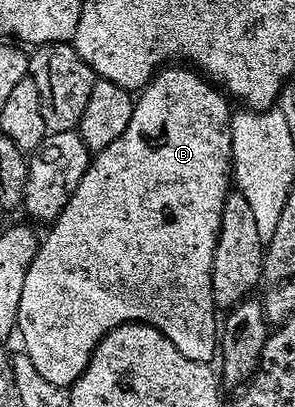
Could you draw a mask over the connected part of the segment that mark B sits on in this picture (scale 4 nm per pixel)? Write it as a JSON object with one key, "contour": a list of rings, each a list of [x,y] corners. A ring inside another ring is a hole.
{"contour":[[[189,67],[162,68],[134,100],[131,123],[127,123],[127,131],[123,131],[123,135],[119,135],[119,139],[115,139],[111,147],[96,150],[87,171],[79,179],[79,183],[73,186],[67,207],[61,209],[57,220],[48,226],[49,234],[38,244],[37,253],[26,271],[23,295],[19,299],[16,332],[21,333],[21,341],[25,344],[22,345],[24,353],[29,356],[31,363],[35,363],[35,371],[39,371],[39,375],[43,375],[47,383],[55,383],[55,387],[60,389],[73,385],[75,379],[83,375],[93,354],[93,347],[103,339],[103,335],[132,321],[154,325],[163,335],[167,335],[167,339],[171,339],[171,343],[175,343],[175,347],[179,347],[179,351],[183,351],[183,355],[187,355],[187,359],[209,363],[212,362],[212,357],[214,360],[218,356],[219,313],[213,303],[211,269],[217,236],[221,230],[223,207],[227,195],[231,192],[231,178],[234,176],[231,108],[229,109],[228,103],[230,104],[223,96],[222,90],[210,84],[200,72]]]}

